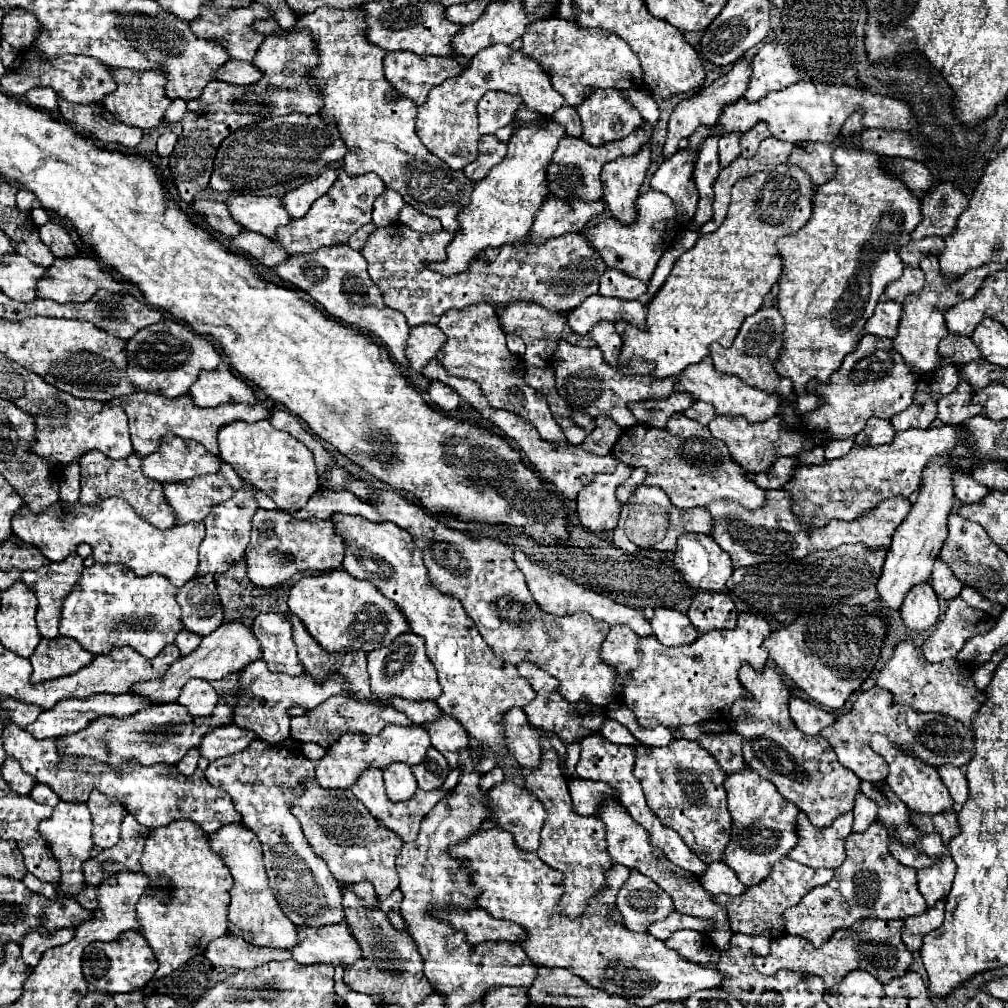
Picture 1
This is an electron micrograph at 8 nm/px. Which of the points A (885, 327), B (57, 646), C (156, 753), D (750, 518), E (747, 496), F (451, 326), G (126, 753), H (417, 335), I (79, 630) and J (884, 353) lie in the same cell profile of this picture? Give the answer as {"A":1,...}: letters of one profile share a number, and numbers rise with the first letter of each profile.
{"A":1,"B":2,"C":3,"D":4,"E":5,"F":6,"G":3,"H":7,"I":8,"J":9}

